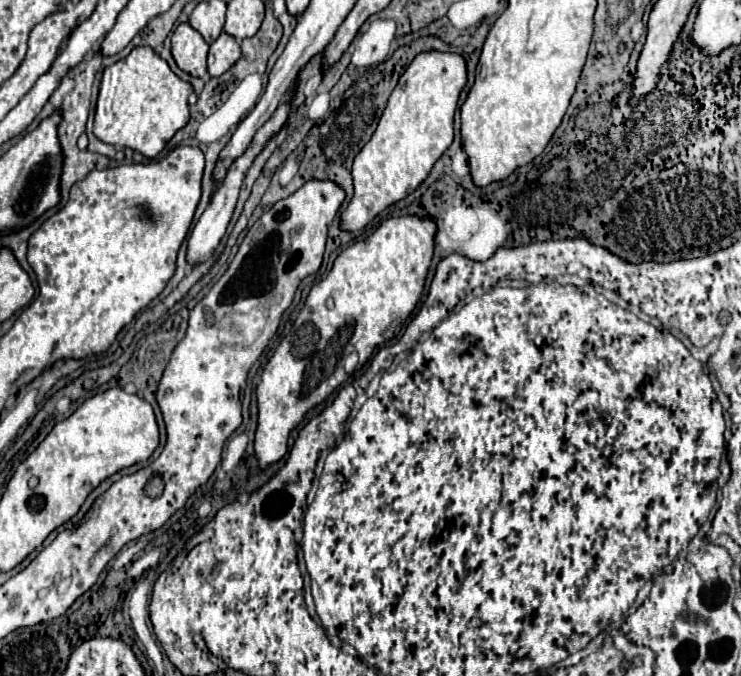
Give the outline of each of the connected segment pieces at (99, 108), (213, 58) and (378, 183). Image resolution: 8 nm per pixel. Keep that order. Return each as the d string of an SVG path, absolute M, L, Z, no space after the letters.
M136 47L130 51L128 57L120 59L104 69L100 95L98 95L98 103L96 103L94 135L104 143L110 143L116 147L130 147L146 157L156 157L166 147L166 143L174 137L174 133L188 123L188 119L190 119L188 95L190 93L192 93L192 85L182 81L168 67L168 63L158 53L154 53L152 47Z
M220 33L220 37L210 45L208 53L208 73L212 77L220 77L240 59L240 45L228 33Z
M440 51L416 55L392 91L372 139L356 155L352 165L354 197L342 213L342 229L364 229L378 213L404 199L428 177L432 165L452 145L454 111L466 83L468 75L462 55Z

